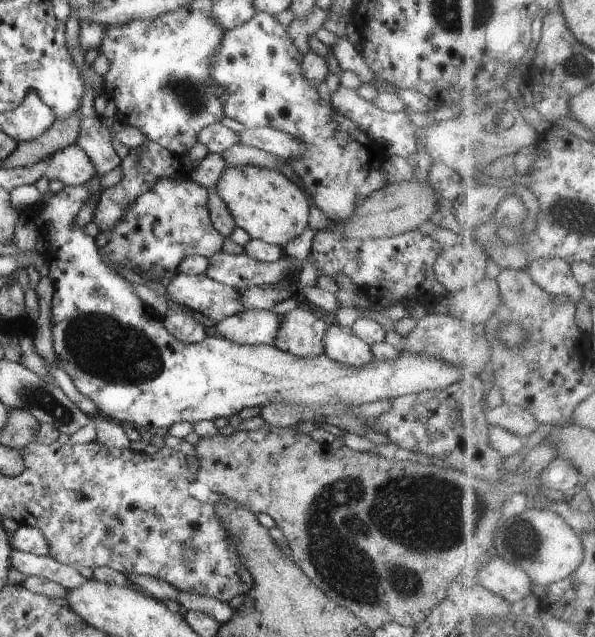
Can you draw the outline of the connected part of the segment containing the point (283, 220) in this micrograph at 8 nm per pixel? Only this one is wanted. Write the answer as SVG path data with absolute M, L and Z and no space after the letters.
M257 166L226 167L214 189L230 211L236 227L242 228L251 239L284 248L309 228L308 197L280 170Z

